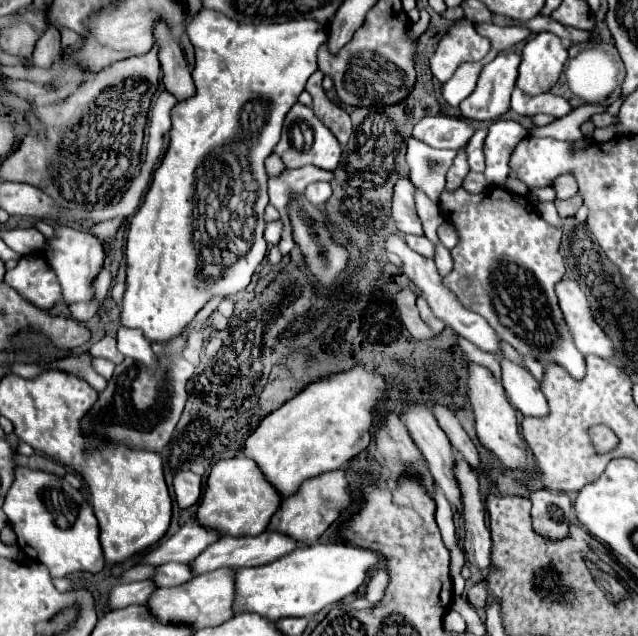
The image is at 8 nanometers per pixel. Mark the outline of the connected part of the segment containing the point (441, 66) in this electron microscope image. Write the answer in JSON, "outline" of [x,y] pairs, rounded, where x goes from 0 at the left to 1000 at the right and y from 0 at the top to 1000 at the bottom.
{"outline":[[[735,31],[716,35],[688,66],[676,91],[676,113],[688,129],[701,129],[719,101],[751,97],[766,82],[766,63],[751,57]]]}

